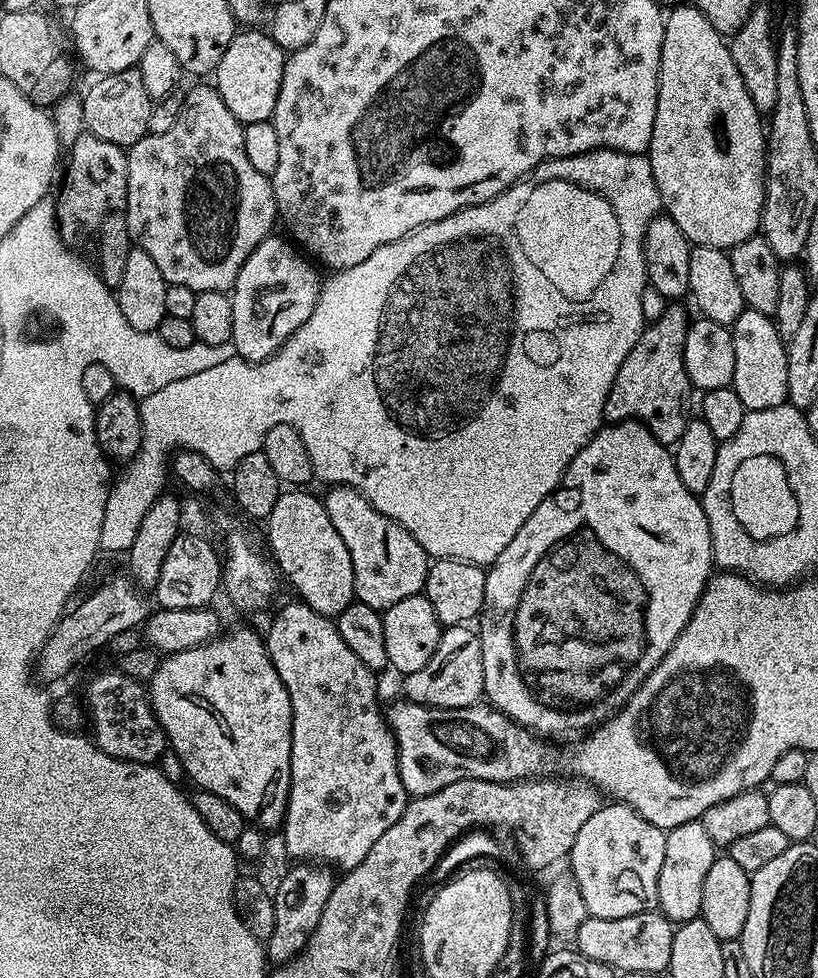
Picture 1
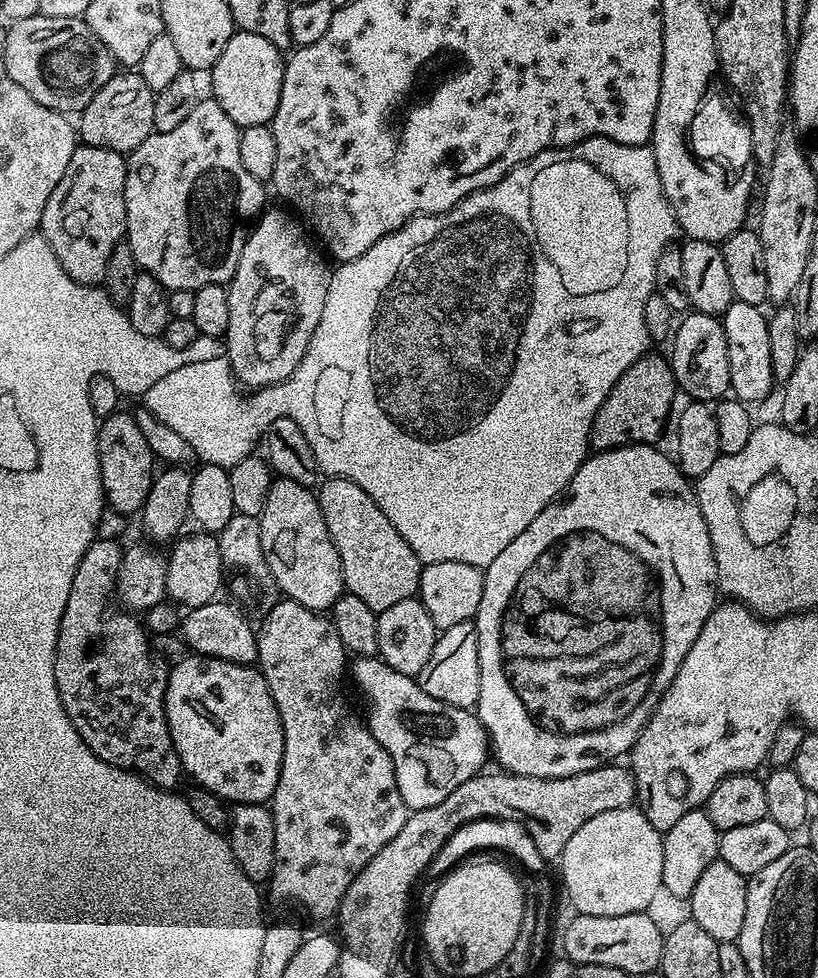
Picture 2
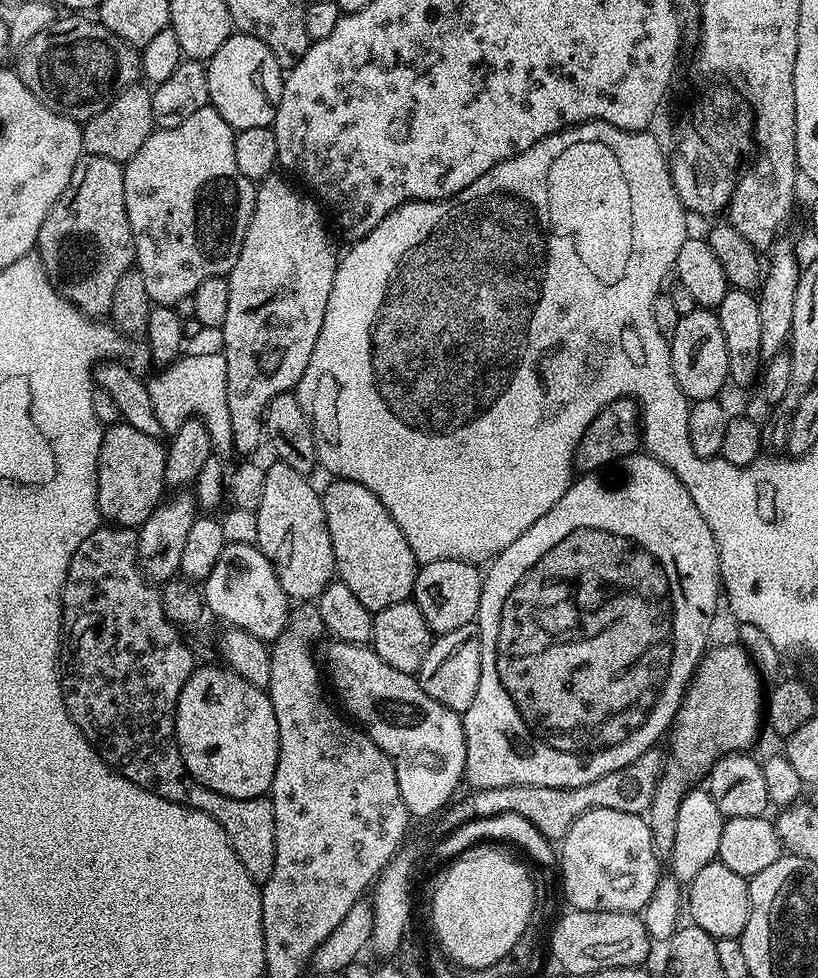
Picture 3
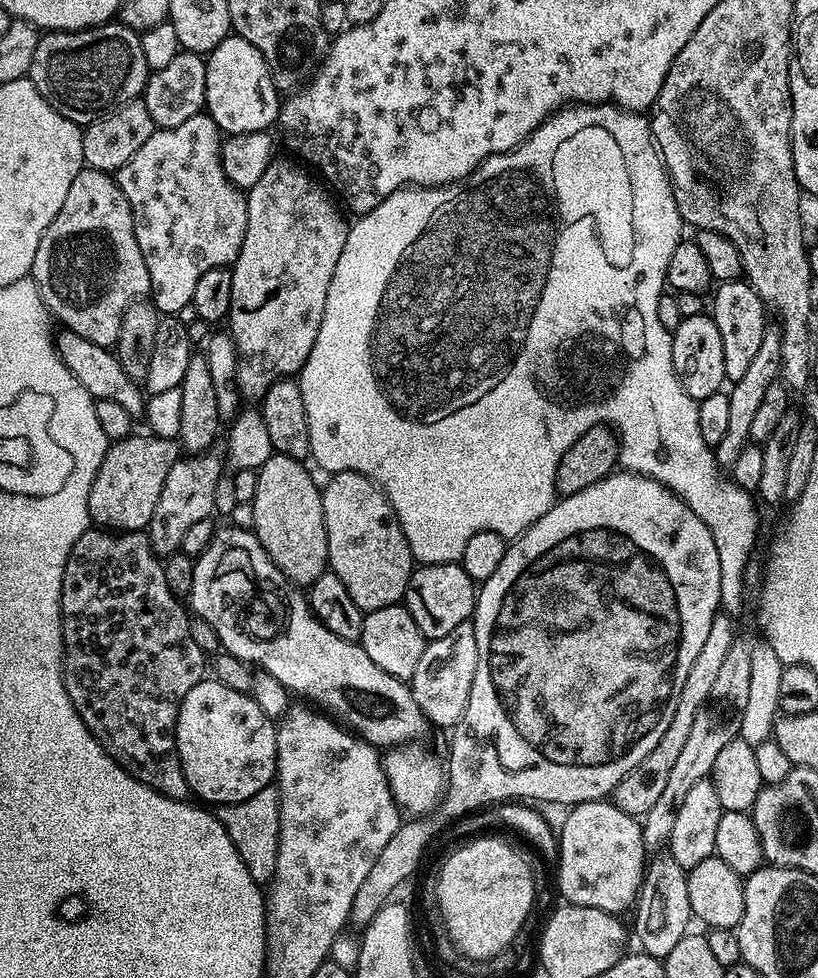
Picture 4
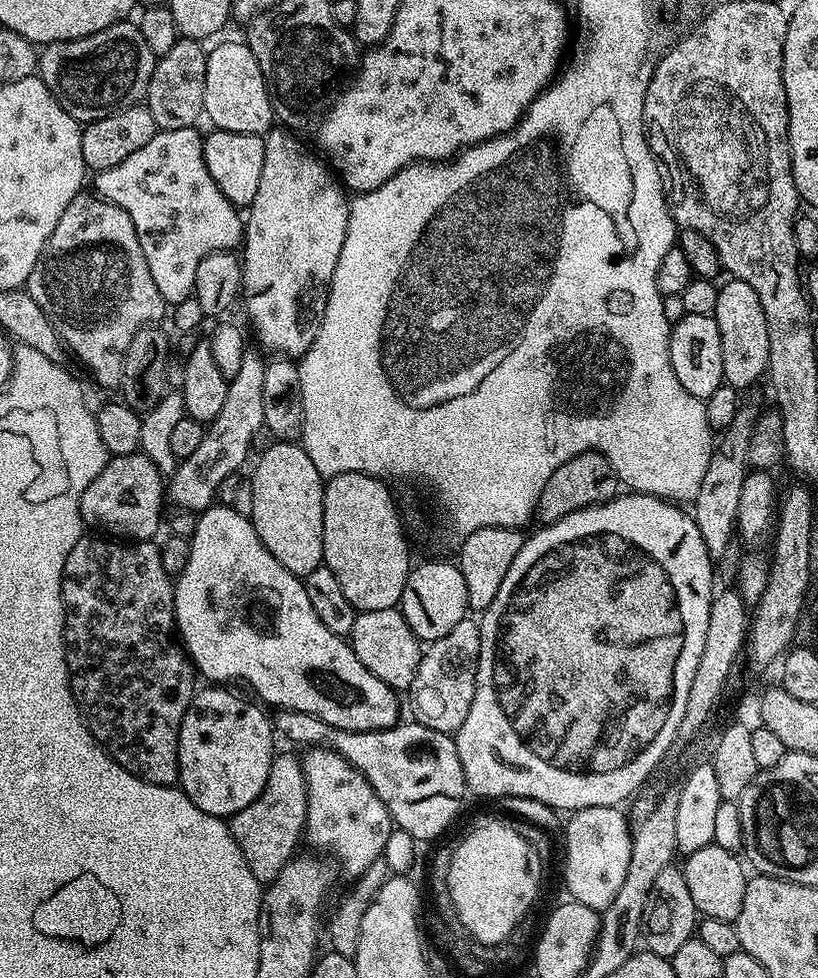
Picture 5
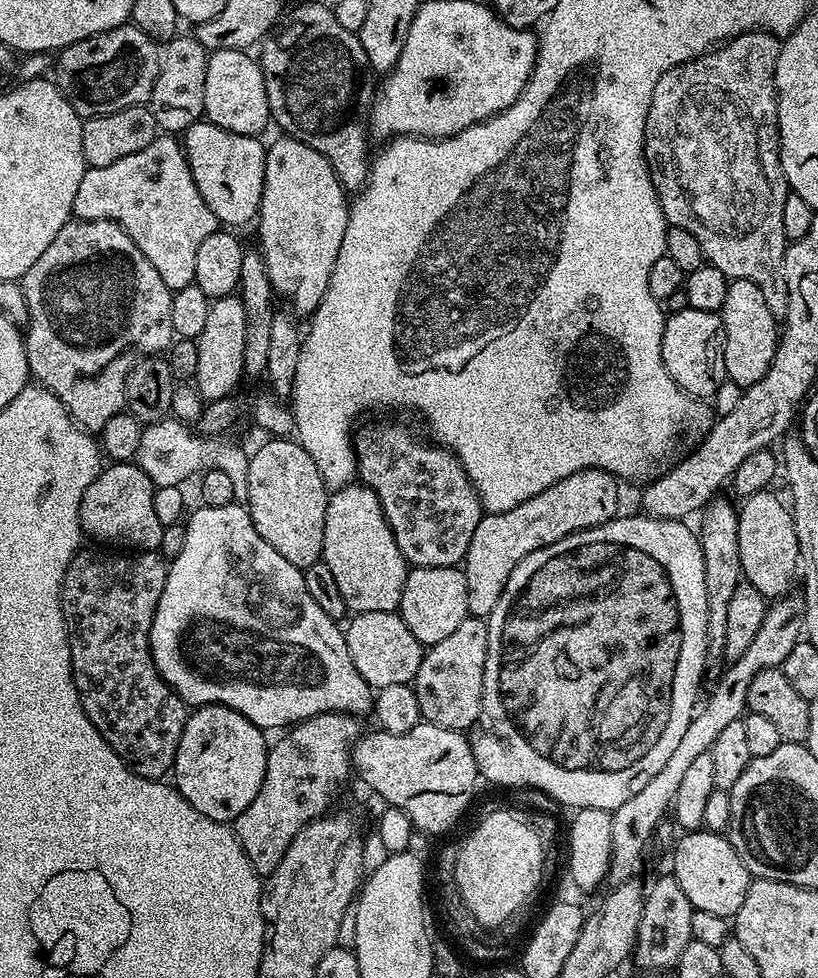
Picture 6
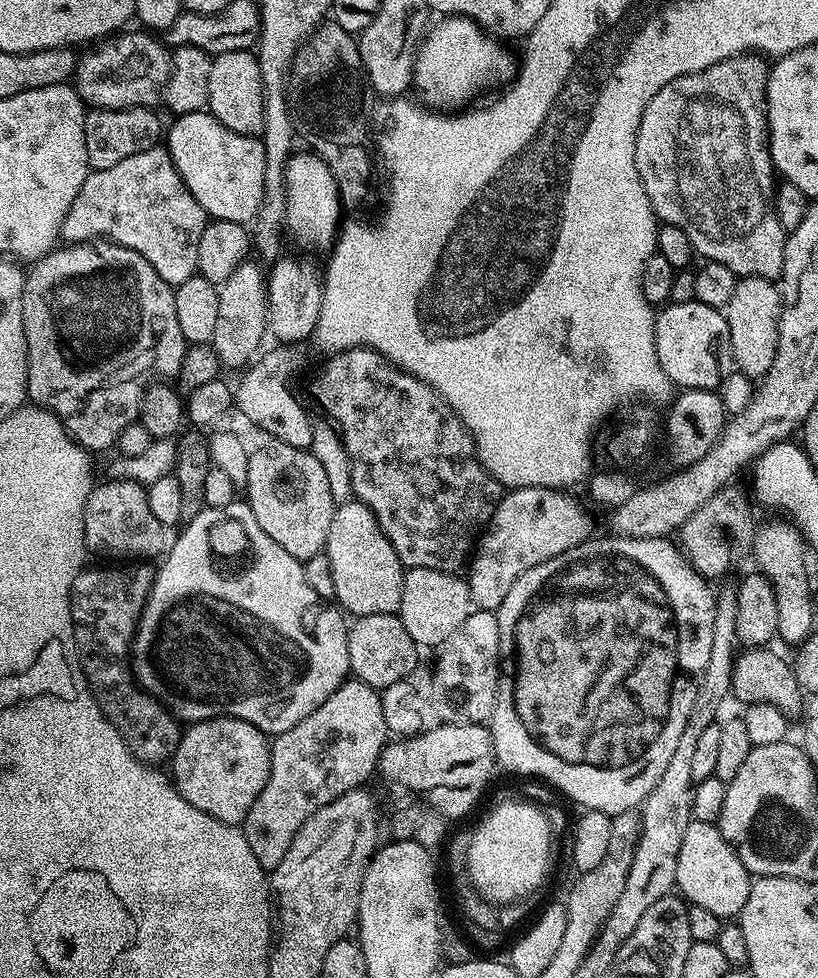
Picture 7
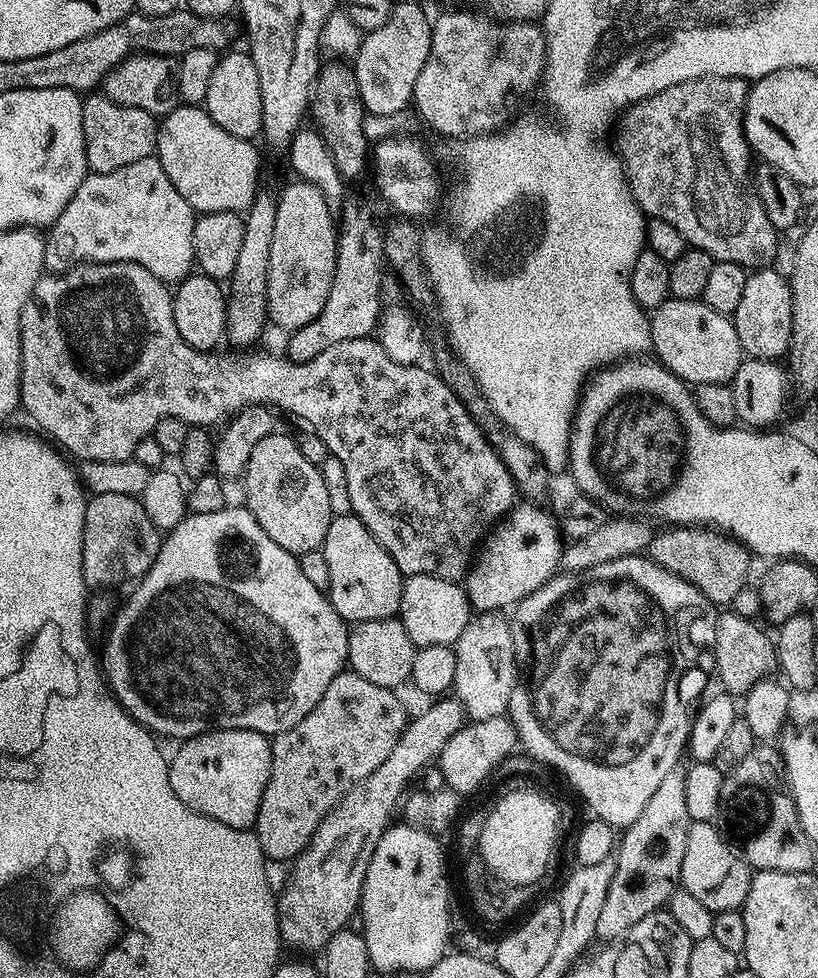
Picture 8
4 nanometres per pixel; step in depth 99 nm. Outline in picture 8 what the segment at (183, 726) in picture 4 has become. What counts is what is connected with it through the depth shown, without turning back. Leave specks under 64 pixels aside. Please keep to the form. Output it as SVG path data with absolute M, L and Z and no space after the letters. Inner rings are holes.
M213 728L211 732L202 732L199 736L185 740L173 756L170 756L168 773L170 786L174 786L174 794L187 808L202 814L206 818L214 818L231 828L251 829L258 818L258 806L262 806L262 794L266 790L266 782L270 782L272 769L272 740L263 732L254 730L238 730L237 728Z

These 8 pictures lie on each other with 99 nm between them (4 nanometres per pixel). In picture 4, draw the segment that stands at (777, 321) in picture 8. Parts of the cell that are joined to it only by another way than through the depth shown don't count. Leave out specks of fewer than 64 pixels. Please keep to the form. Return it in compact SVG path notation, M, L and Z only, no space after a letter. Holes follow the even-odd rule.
M744 278L717 283L711 296L710 315L718 326L718 334L722 334L724 378L725 381L735 382L742 378L742 374L746 374L750 361L758 355L758 349L762 347L764 327L770 323L766 315L766 305Z

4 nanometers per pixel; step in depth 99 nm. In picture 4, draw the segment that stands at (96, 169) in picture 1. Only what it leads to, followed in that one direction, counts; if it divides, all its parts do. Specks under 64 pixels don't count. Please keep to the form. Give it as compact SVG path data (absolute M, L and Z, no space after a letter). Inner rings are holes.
M87 166L81 168L66 193L62 210L58 210L38 242L30 278L49 313L55 319L57 316L67 331L103 348L115 345L122 314L152 290L146 258L138 250L130 202L126 202L115 175Z

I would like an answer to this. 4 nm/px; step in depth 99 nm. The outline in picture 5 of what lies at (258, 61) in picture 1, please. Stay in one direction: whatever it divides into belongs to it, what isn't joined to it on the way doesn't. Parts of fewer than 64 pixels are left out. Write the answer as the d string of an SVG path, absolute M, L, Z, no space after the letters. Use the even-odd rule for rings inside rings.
M247 43L220 44L213 52L211 49L207 53L207 57L203 115L212 119L211 127L230 130L238 134L254 134L255 136L267 133L274 124L272 99L268 97L268 83L264 81L262 70L258 66L254 54L248 49Z

